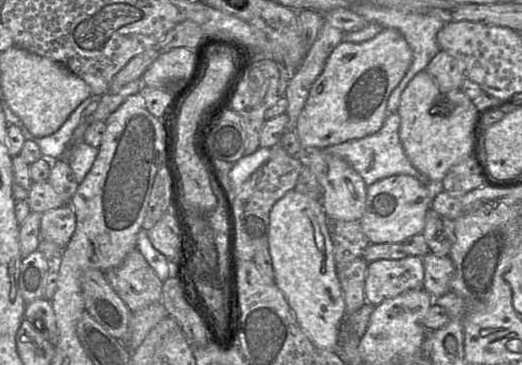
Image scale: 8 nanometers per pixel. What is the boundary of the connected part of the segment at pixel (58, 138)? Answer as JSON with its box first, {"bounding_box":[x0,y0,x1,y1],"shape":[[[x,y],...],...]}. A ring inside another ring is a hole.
{"bounding_box":[21,97,99,159],"shape":[[[99,97],[86,98],[68,117],[65,123],[53,134],[45,137],[36,137],[26,127],[21,127],[25,140],[34,140],[40,148],[42,157],[51,156],[55,159],[63,158],[69,146],[75,128],[82,121],[83,111]]]}

